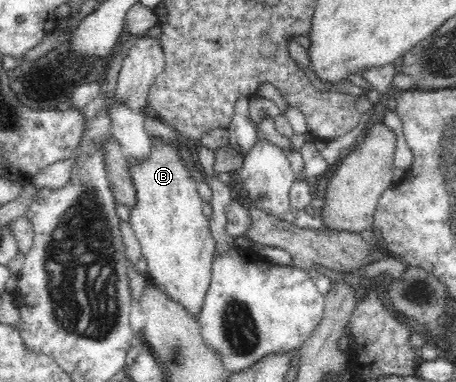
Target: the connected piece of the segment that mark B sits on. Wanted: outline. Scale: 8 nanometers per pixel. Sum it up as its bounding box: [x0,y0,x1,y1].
[128,137,216,317]

